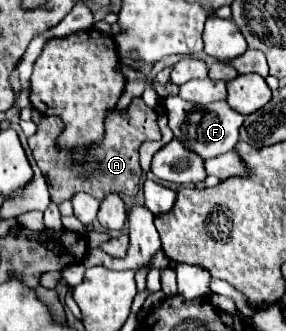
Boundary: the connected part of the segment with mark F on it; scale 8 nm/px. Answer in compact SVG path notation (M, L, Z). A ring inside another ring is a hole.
M166 96L164 110L168 116L168 124L174 132L174 138L178 138L188 150L194 150L194 154L198 154L204 160L234 150L238 142L238 130L244 122L244 116L232 110L228 102L212 102L210 106L196 106L182 100L180 96Z

